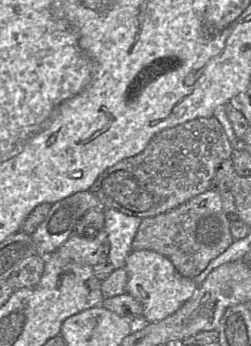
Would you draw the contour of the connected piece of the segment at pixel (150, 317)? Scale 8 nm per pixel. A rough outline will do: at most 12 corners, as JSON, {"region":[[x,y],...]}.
{"region":[[152,250],[126,258],[141,321],[171,315],[198,288]]}

